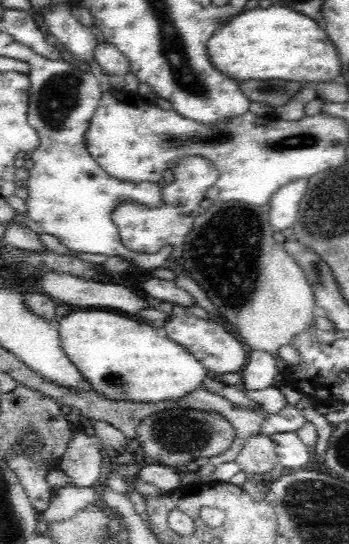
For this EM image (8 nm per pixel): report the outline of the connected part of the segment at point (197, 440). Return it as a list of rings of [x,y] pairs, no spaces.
[[[171,406],[144,417],[136,432],[143,451],[160,465],[181,468],[200,456],[218,456],[232,444],[235,431],[224,415],[214,411],[191,409],[188,406]]]

